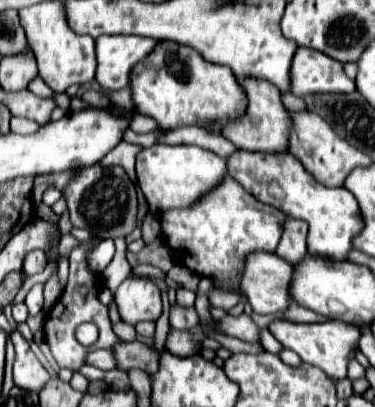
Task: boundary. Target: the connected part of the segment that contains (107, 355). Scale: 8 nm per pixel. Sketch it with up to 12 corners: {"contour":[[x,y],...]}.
{"contour":[[109,349],[87,353],[87,365],[109,371],[115,357]]}

